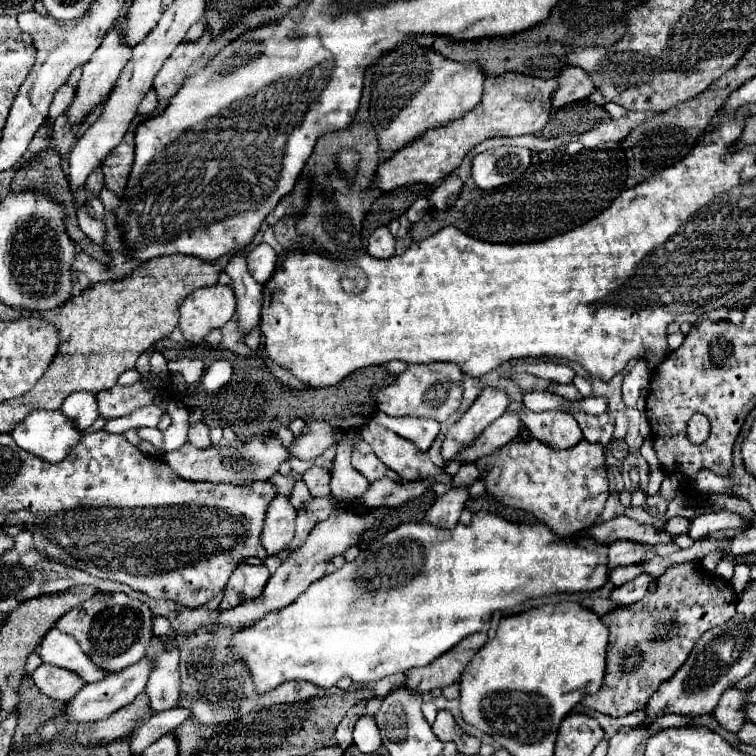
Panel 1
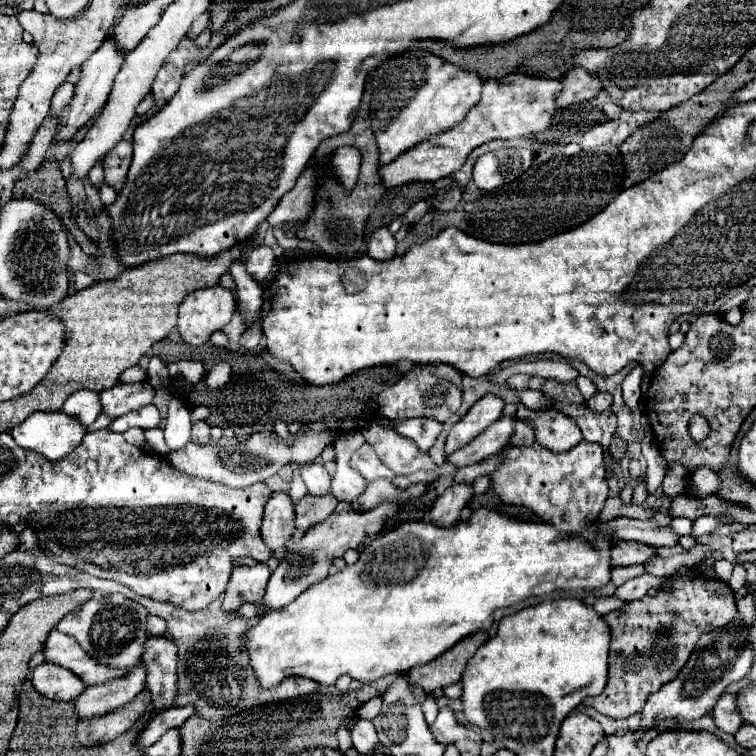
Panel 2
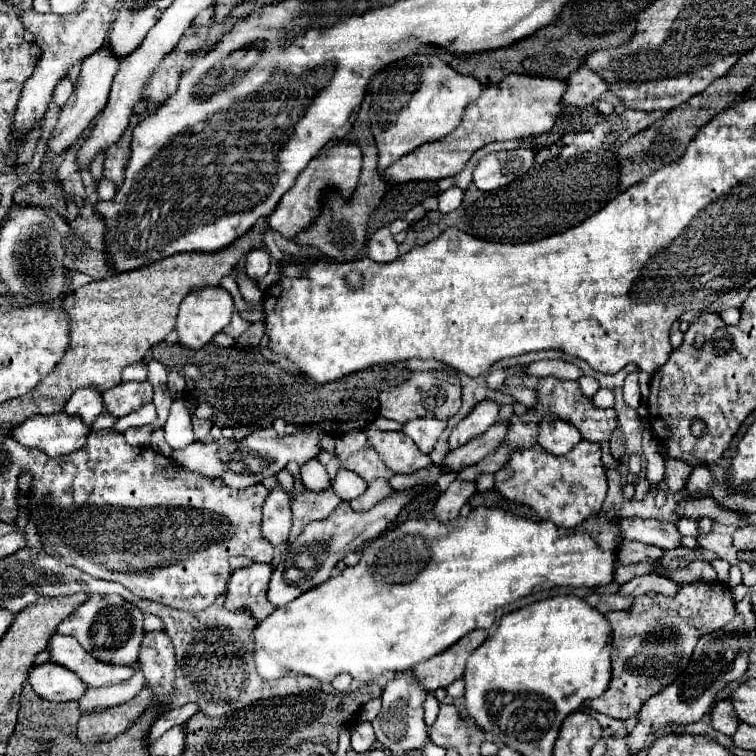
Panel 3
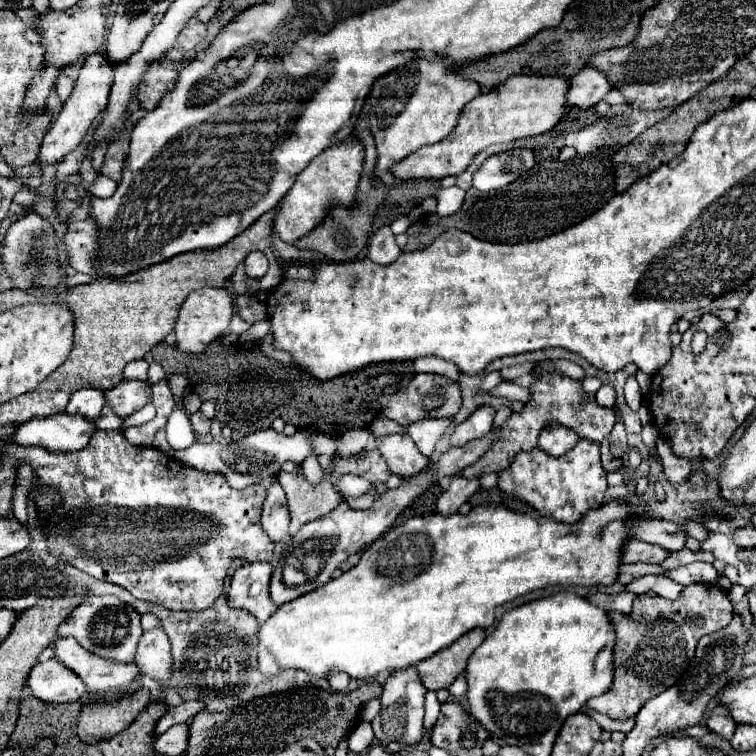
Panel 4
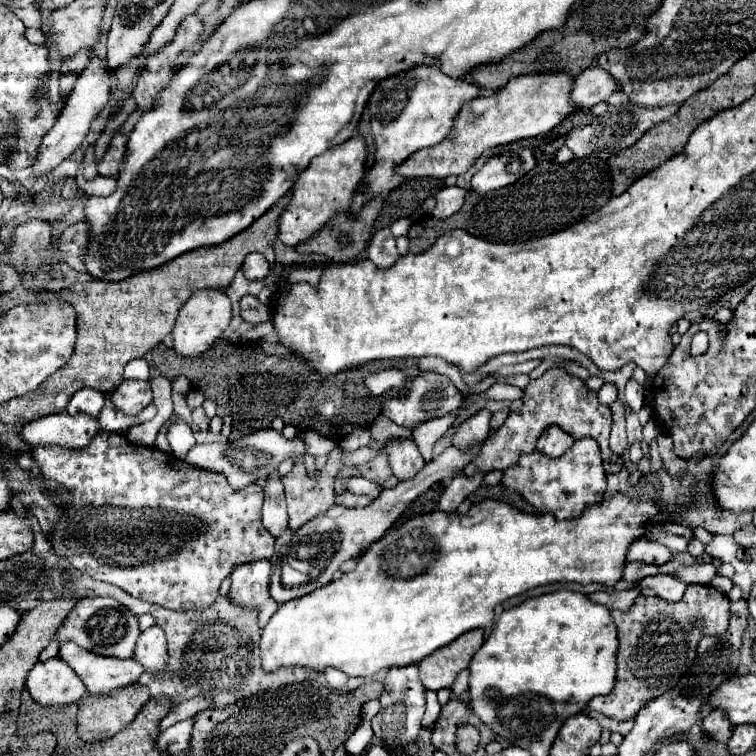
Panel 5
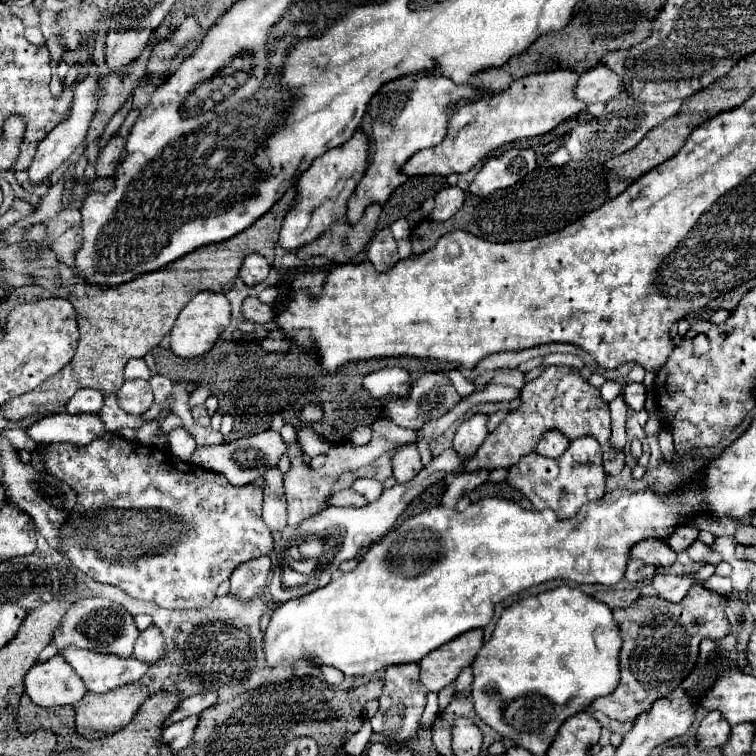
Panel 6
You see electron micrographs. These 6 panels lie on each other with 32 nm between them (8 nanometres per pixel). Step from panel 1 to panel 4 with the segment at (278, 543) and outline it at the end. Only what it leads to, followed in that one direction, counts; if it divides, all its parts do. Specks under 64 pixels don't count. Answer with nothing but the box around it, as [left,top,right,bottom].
[262,482,290,544]

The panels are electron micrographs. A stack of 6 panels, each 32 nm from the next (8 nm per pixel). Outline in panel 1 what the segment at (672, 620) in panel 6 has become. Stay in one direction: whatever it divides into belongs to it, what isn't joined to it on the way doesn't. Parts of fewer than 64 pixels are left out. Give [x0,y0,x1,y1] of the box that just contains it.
[582,562,736,716]

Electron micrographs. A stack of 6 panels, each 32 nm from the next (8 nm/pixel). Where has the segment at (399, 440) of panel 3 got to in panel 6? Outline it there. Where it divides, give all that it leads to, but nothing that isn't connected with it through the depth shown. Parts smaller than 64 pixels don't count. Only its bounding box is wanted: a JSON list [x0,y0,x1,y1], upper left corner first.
[392,444,422,482]

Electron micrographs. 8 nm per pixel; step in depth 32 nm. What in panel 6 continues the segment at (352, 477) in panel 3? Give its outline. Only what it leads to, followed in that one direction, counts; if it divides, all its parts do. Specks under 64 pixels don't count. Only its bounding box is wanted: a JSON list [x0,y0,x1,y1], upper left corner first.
[352,478,384,502]

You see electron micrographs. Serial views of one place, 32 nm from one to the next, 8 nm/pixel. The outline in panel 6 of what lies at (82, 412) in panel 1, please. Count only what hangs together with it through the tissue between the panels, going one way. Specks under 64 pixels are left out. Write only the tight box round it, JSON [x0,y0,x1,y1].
[66,388,104,414]

